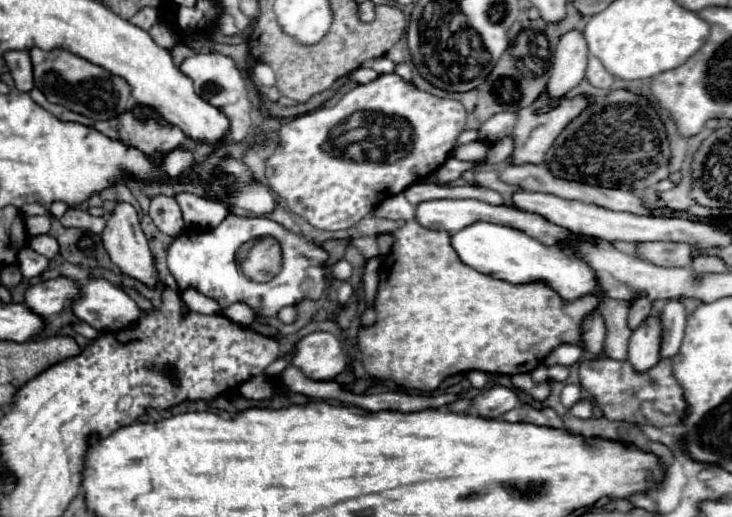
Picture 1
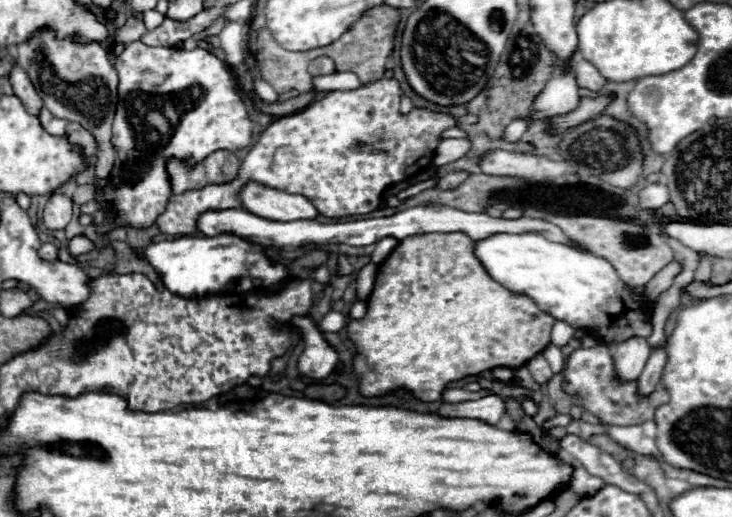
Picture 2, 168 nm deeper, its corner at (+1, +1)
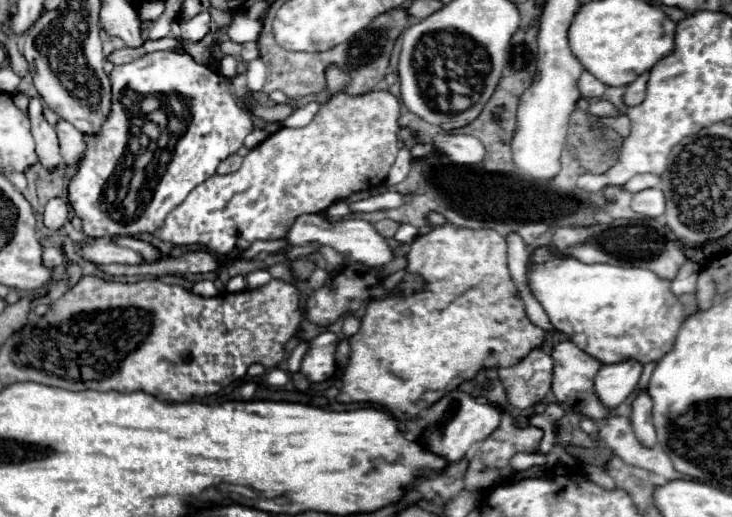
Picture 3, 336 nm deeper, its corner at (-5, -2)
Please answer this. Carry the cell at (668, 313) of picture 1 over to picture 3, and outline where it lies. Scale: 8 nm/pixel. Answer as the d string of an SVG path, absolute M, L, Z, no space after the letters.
M641 391L633 403L631 425L633 425L633 431L635 431L635 435L643 447L655 447L657 445L657 435L655 435L653 417L651 417L651 399L649 399L647 391Z

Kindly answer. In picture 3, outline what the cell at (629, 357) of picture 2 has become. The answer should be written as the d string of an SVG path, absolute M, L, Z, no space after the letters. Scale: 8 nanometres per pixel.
M623 361L615 365L601 365L595 375L595 395L609 409L617 409L635 389L643 365L637 361Z

